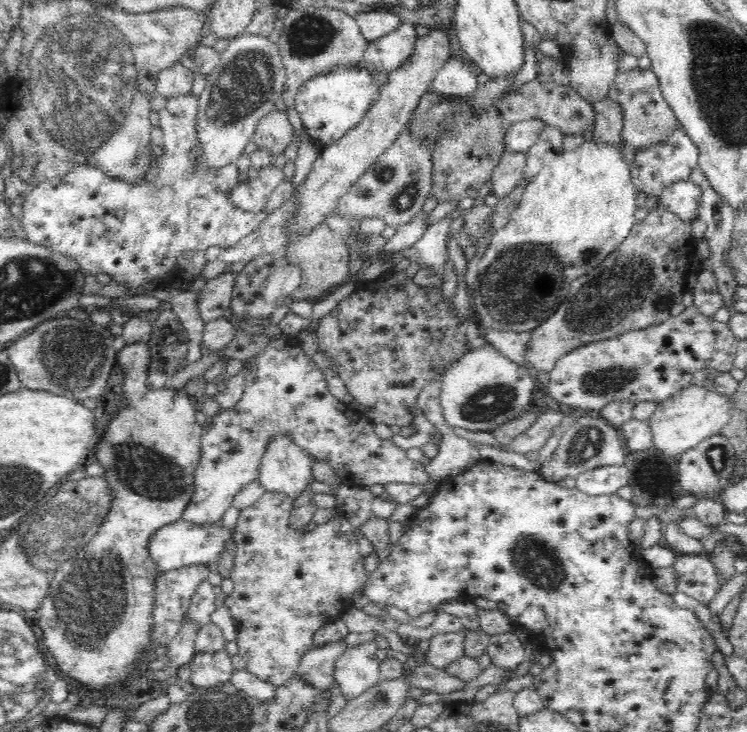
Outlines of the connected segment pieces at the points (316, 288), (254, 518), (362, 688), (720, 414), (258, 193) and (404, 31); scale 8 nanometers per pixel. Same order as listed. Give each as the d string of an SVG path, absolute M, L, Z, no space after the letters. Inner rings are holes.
M325 221L313 233L301 237L301 240L296 242L296 244L285 248L285 254L287 261L291 265L297 266L301 272L301 284L291 294L294 300L316 299L324 290L328 290L330 286L346 280L349 275L348 270L350 270L348 263L353 257L349 253L347 240L339 234L334 234Z
M265 493L252 506L238 512L232 552L233 568L230 579L233 590L225 594L221 606L231 614L238 625L237 645L239 655L246 663L246 668L262 680L279 687L288 684L292 673L296 670L300 655L312 647L312 636L326 623L337 619L351 606L352 596L366 586L369 575L364 567L364 556L360 554L358 541L354 531L346 533L340 528L342 516L337 510L335 496L315 494L313 503L317 509L329 510L330 516L312 531L304 532L287 527L292 504L279 493ZM304 558L332 558L332 560L316 560L316 562L300 562Z
M373 641L345 649L337 658L333 677L344 700L352 702L382 680L376 661L379 655L376 641Z
M694 385L655 409L650 421L652 450L658 450L666 458L678 458L711 434L718 434L730 418L730 399L717 392L710 392Z
M269 165L258 172L256 178L249 178L232 189L234 204L247 211L263 211L273 190L284 182L282 169Z
M402 19L390 34L367 44L363 59L377 72L389 74L410 60L418 39L416 25Z

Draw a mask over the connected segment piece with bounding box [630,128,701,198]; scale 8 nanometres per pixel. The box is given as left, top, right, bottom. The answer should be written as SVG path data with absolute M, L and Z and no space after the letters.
M678 128L666 142L662 143L652 149L636 151L634 166L630 168L631 182L637 190L654 198L660 197L661 188L665 184L678 179L687 179L692 169L698 165L701 154L697 142L694 142L683 128Z

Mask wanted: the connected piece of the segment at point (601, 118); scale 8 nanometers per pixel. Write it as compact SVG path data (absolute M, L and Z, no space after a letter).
M609 96L593 103L596 109L596 124L593 129L594 141L619 149L620 129L623 125L621 106Z

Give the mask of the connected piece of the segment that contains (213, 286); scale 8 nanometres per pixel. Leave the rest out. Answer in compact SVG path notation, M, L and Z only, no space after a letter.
M224 271L207 280L198 302L202 320L216 320L230 308L236 278L237 273Z

